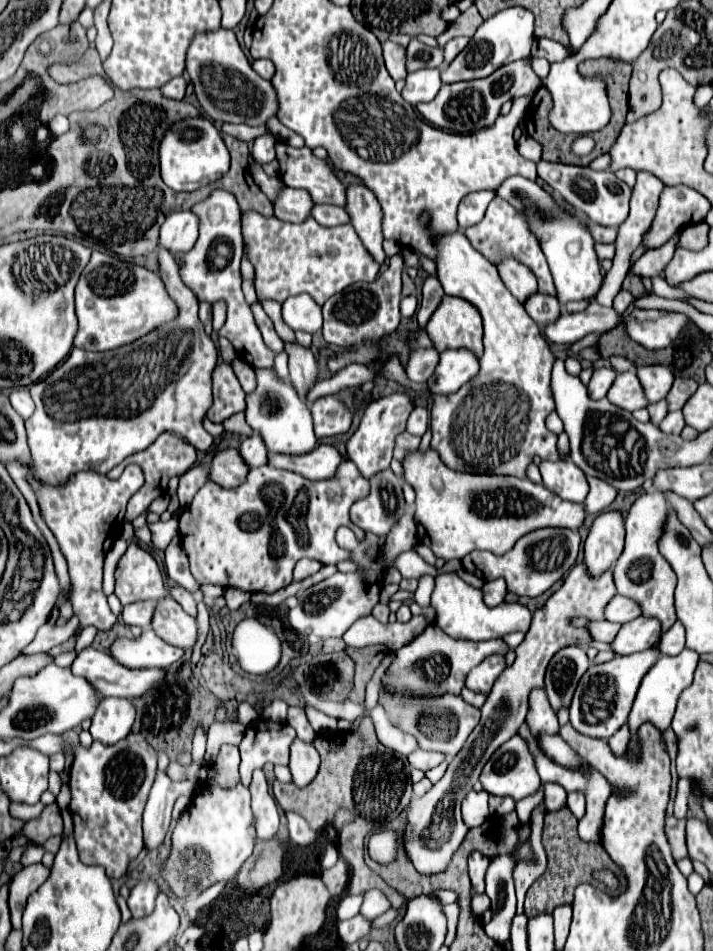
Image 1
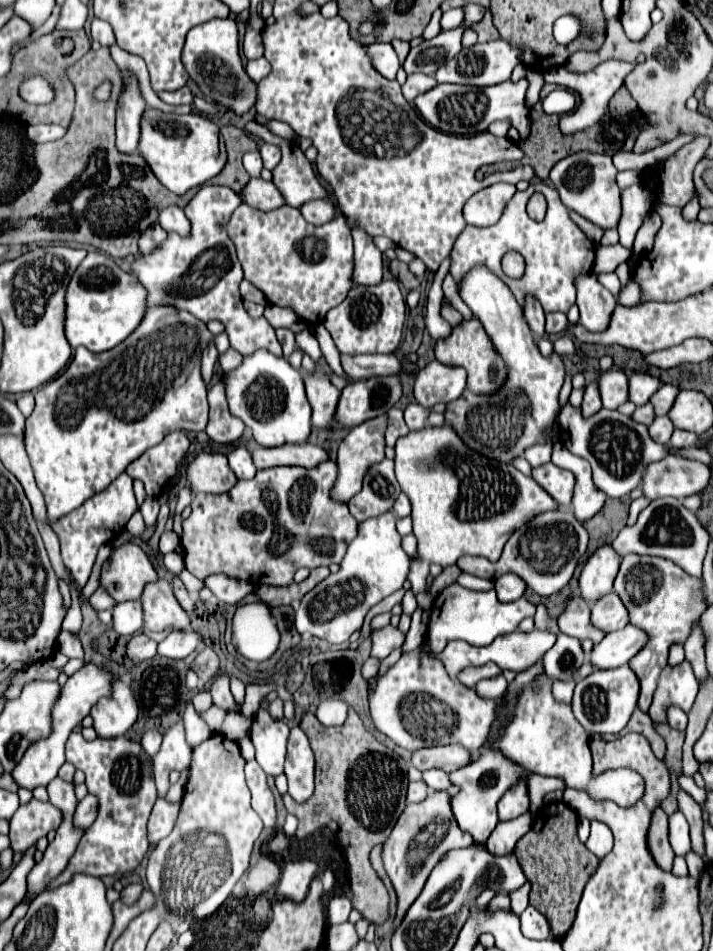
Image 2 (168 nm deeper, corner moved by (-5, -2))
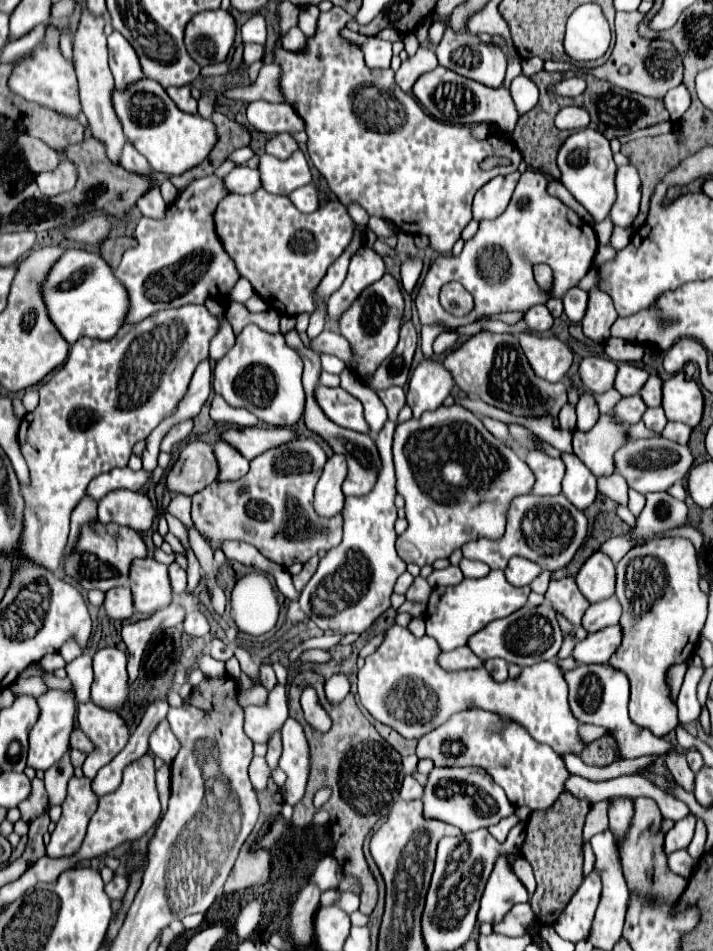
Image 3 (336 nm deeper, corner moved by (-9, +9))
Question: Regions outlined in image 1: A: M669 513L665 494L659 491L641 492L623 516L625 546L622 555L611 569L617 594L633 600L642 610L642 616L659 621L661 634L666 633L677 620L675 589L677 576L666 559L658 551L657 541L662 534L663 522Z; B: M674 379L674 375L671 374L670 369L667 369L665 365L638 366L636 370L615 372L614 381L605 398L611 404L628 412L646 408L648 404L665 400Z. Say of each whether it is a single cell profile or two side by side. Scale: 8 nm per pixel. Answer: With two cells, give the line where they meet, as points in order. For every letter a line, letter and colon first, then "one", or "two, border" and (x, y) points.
A: one
B: two, border (635, 370), (634, 372), (641, 386), (642, 394), (649, 403)

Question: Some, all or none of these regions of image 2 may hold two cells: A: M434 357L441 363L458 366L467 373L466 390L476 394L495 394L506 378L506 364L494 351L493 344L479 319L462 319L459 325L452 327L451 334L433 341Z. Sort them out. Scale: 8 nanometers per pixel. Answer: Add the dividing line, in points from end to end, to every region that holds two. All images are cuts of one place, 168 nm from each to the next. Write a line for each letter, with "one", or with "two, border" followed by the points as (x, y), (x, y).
A: one

